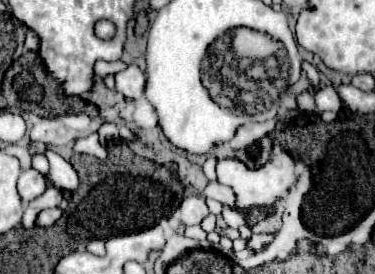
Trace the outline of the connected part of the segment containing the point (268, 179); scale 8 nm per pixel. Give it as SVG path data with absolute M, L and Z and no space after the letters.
M280 147L272 149L270 163L266 163L262 167L248 167L246 163L240 163L240 161L234 161L234 159L222 159L222 161L218 161L218 167L216 167L216 171L218 171L218 183L232 187L232 191L238 197L238 205L236 207L224 207L222 217L224 217L226 225L230 229L238 229L240 225L244 225L246 219L244 219L242 209L248 209L248 207L254 207L254 205L264 207L266 211L272 213L274 211L274 203L292 187L292 183L296 179L294 167L296 167L296 161L292 159L292 155L286 153L286 151L282 151Z

